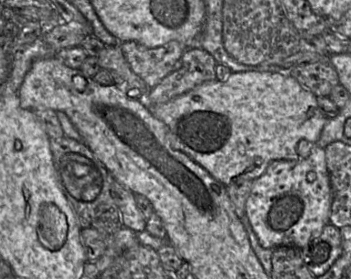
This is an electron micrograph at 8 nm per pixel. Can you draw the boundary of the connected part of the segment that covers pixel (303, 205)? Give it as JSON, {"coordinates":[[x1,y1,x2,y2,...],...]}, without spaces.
{"coordinates":[[313,143,309,154,298,160,274,160,255,180,246,200,245,212,259,243,265,248,295,246,300,249,318,237,329,222,332,205,330,176,325,160,325,149]]}

